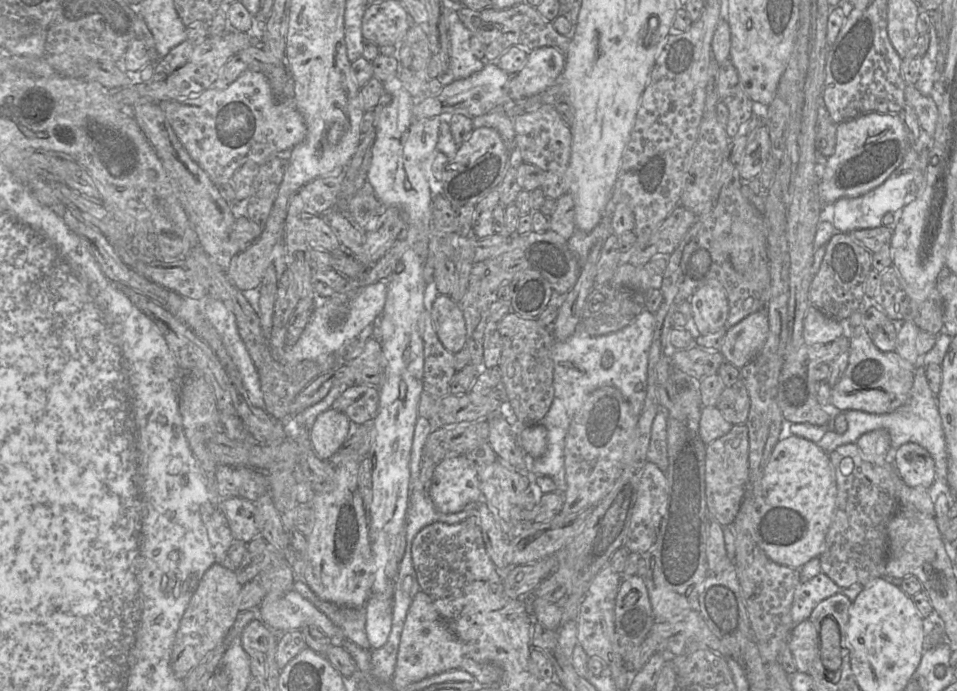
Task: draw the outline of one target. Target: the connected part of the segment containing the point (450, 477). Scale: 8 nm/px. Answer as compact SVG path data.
M465 455L451 456L436 465L429 496L435 508L452 514L483 500L478 471Z

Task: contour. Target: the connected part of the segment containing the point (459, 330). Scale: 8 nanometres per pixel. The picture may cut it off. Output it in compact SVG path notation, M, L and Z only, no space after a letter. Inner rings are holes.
M436 294L430 307L433 326L443 346L452 354L466 345L466 324L460 304L444 294Z

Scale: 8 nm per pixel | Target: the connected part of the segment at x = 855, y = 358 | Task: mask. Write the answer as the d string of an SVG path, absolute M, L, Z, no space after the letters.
M862 308L847 320L845 336L850 341L848 366L841 380L831 388L831 404L845 412L859 410L872 414L893 412L907 402L914 383L915 368L896 351L882 352L874 345L862 323Z

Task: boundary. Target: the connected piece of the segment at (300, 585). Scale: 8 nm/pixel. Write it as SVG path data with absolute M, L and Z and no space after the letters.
M298 578L293 589L310 601L316 608L323 612L335 624L344 639L351 640L364 649L370 650L370 644L365 630L364 608L351 608L340 606L319 598L304 582Z

